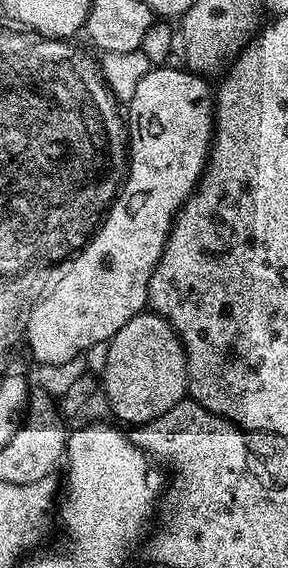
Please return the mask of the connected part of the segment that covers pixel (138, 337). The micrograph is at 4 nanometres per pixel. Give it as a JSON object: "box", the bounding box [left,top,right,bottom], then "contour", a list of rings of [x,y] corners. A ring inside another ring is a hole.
{"box":[102,312,188,428],"contour":[[[141,312],[135,314],[113,338],[109,338],[106,352],[106,368],[102,375],[102,394],[108,397],[108,406],[117,423],[129,422],[129,427],[135,428],[152,422],[162,412],[170,412],[174,404],[185,401],[188,394],[188,365],[184,355],[184,345],[174,328],[162,315],[155,312]]]}

